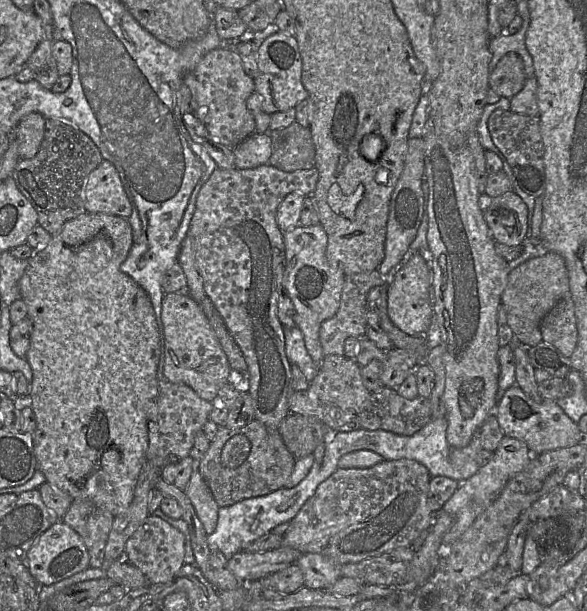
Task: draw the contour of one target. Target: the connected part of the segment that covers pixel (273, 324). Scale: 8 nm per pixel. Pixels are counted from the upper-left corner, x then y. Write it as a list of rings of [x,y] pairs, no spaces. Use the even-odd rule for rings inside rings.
[[[269,164],[261,165],[256,168],[249,169],[220,169],[216,168],[209,179],[201,187],[197,199],[193,216],[191,218],[188,234],[193,239],[193,249],[195,253],[195,262],[198,272],[202,278],[203,288],[211,300],[214,308],[221,316],[227,330],[233,337],[234,341],[241,350],[247,363],[247,376],[245,377],[245,385],[243,390],[247,391],[252,400],[254,407],[255,419],[262,422],[268,428],[278,429],[281,421],[290,414],[288,407],[288,399],[294,392],[291,381],[291,364],[285,352],[284,327],[278,318],[278,300],[277,300],[277,282],[279,276],[282,276],[283,266],[285,267],[285,248],[284,248],[284,232],[279,228],[276,221],[276,211],[281,201],[290,193],[300,193],[305,197],[311,196],[316,188],[319,179],[319,173],[314,167],[309,170],[298,170],[294,172],[284,172]]]

